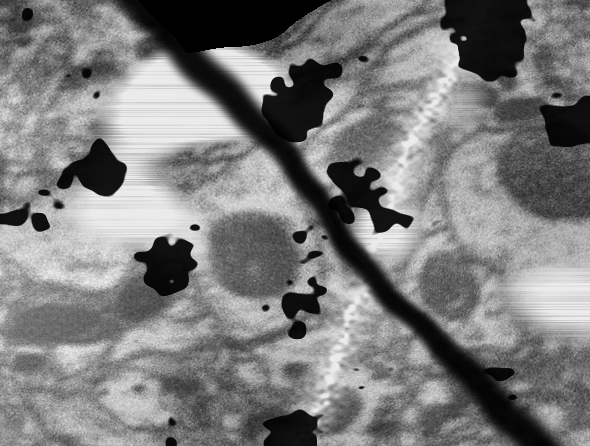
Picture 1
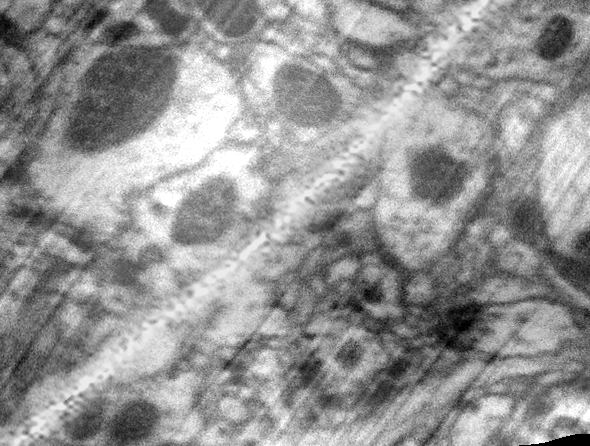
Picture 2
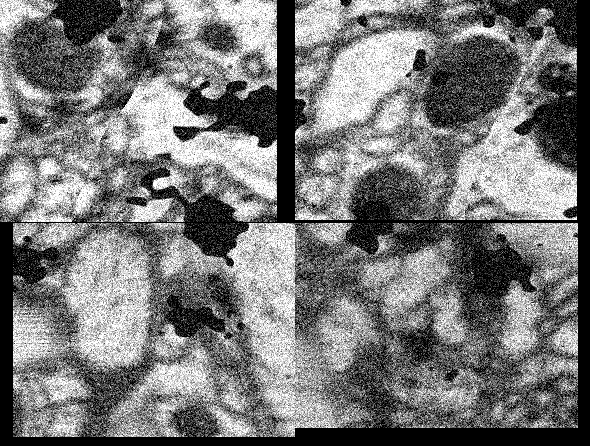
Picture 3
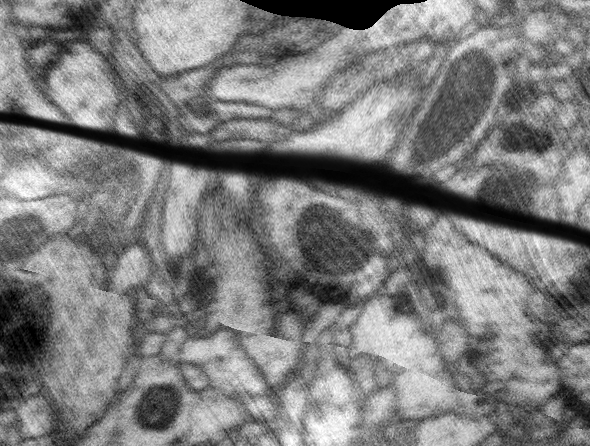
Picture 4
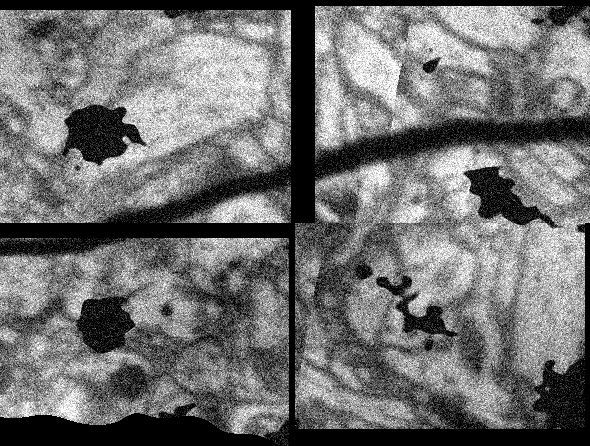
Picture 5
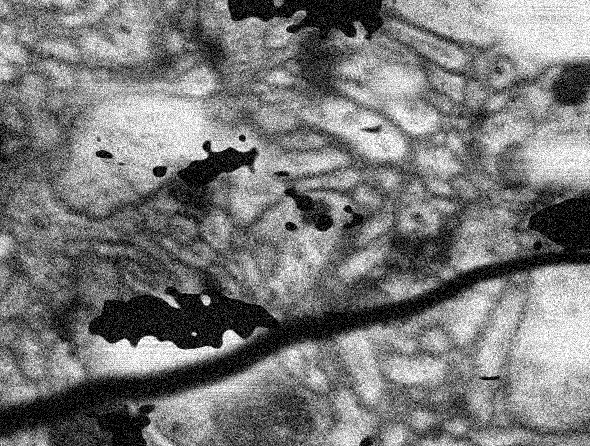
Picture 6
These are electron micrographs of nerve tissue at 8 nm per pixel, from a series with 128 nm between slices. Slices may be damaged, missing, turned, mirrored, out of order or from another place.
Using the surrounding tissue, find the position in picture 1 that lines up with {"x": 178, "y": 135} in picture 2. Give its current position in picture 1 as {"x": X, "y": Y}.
{"x": 486, "y": 210}

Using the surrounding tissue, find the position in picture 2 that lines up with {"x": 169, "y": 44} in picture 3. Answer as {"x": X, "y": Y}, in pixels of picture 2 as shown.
{"x": 251, "y": 220}

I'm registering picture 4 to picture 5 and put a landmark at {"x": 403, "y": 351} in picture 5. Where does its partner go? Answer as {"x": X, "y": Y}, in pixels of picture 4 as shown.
{"x": 231, "y": 405}

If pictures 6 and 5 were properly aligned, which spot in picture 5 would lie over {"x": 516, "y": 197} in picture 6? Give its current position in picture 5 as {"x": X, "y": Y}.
{"x": 563, "y": 160}

